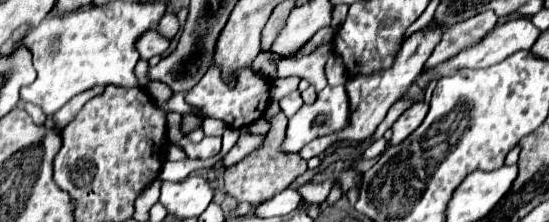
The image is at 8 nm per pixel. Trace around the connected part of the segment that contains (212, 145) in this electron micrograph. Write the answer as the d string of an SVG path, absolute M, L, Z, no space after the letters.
M182 137L176 143L170 141L170 145L178 145L188 159L210 159L217 155L222 147L221 137L204 137L200 143L192 143L190 139Z

